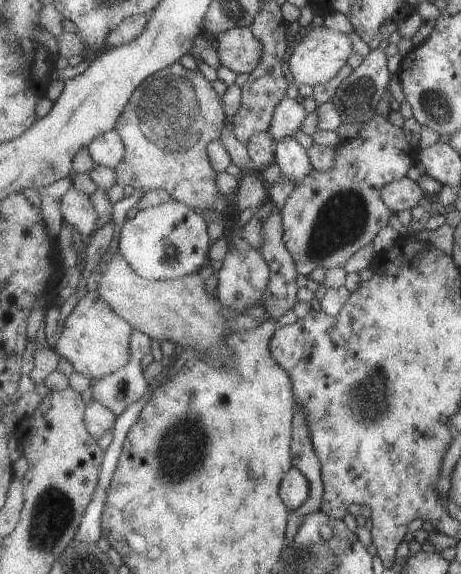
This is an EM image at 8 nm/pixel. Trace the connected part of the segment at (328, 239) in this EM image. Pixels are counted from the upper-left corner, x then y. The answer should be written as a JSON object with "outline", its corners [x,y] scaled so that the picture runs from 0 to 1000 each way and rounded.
{"outline":[[[816,199],[807,211],[787,216],[772,240],[735,251],[733,274],[725,294],[696,300],[677,294],[677,301],[646,322],[625,341],[612,361],[616,420],[638,449],[649,477],[668,483],[690,465],[740,467],[751,455],[785,430],[807,427],[809,416],[831,395],[842,394],[850,364],[826,345],[835,322],[859,312],[881,308],[889,291],[907,280],[902,256],[894,256],[876,235],[876,225],[846,214],[839,200]]]}

